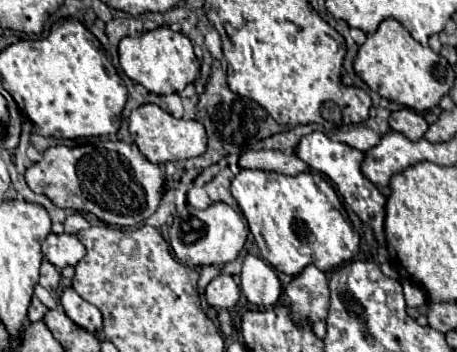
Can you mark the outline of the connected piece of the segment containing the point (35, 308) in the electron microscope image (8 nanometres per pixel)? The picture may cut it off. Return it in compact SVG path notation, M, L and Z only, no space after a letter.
M33 297L31 305L29 305L29 311L27 311L27 319L29 321L41 321L45 313L47 313L47 307L37 297Z

